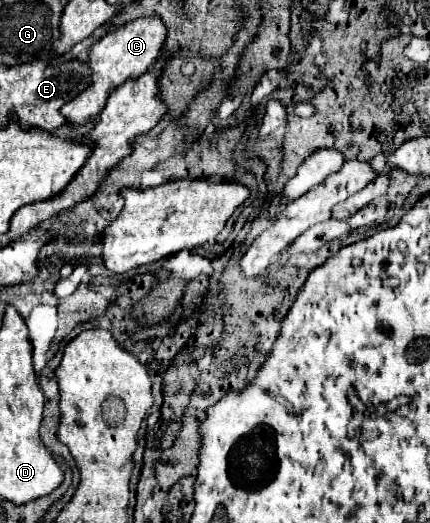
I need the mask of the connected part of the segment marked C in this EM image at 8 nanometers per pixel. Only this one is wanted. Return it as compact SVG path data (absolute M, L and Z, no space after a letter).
M141 17L135 19L111 33L107 33L103 39L99 39L93 47L91 53L85 61L85 65L91 69L91 83L87 85L85 91L81 91L75 99L71 99L63 109L61 115L65 115L69 127L83 127L87 125L93 117L97 117L105 103L107 95L115 91L115 87L123 85L127 79L135 79L135 75L143 75L147 67L161 55L161 47L165 41L165 27L159 17Z

